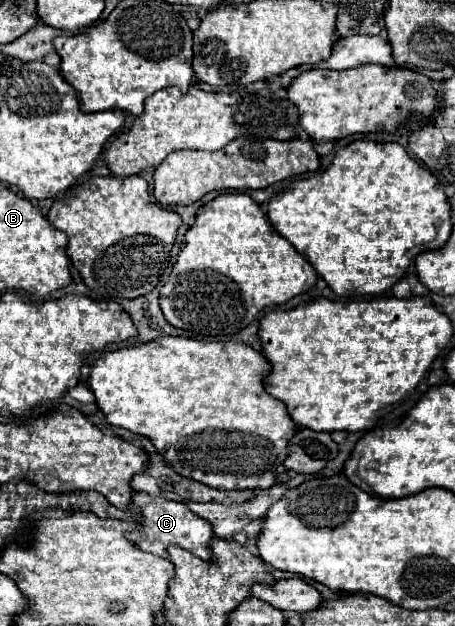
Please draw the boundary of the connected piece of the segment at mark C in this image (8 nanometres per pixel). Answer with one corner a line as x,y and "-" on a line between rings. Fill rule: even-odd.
137,492
133,496
133,502
139,508
143,508
141,510
143,520
141,520
141,530
127,534
127,538
133,540
133,544
137,544
143,552
167,558
169,556
167,546
177,544
201,560
211,560
211,540
215,538
213,526
207,520
201,520
201,516
195,516
193,512
189,512
189,508
183,502
173,502
167,498
153,498
145,492

